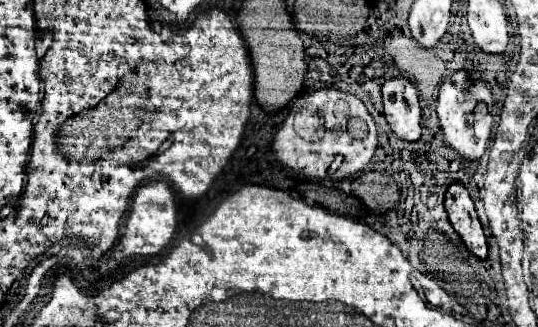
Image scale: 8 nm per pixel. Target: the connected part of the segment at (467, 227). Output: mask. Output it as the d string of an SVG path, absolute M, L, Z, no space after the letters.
M451 184L445 194L445 210L449 214L449 222L453 230L459 234L467 250L479 260L487 258L487 238L483 234L481 222L477 218L477 210L473 200L463 184Z

